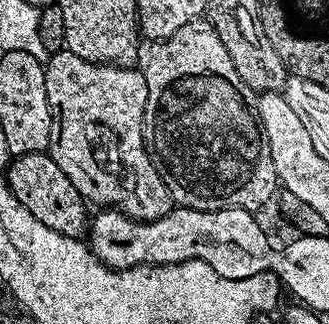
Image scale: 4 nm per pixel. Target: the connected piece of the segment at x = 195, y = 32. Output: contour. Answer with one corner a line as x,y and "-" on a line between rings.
199,17
180,25
172,37
161,40
158,47
146,59
144,74
148,85
148,101
144,105
142,136
146,151
156,165
170,196
179,207
191,207
197,211
216,209
244,209
255,213
275,198
280,184
276,165
272,165
272,153
268,149
268,137
258,115
256,93
236,73
220,33
210,20

